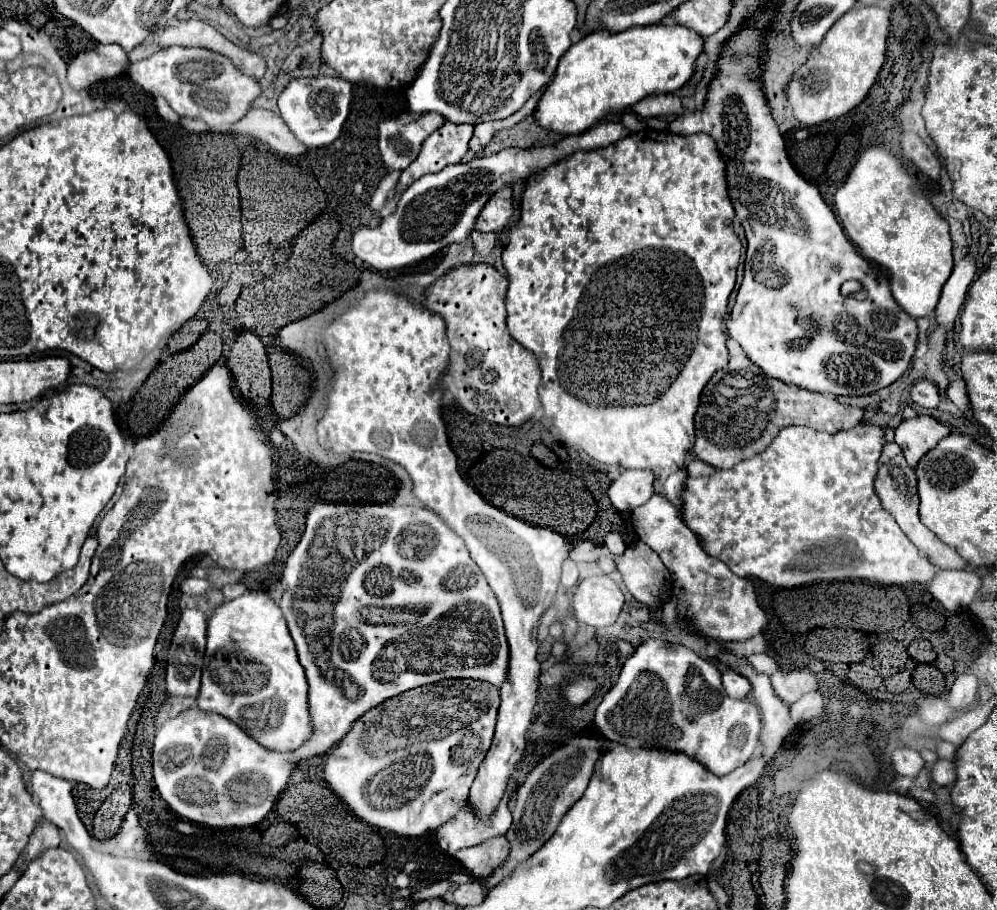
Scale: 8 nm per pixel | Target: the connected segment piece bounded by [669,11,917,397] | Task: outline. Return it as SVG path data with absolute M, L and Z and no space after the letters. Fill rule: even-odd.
M763 11L727 41L719 59L719 75L709 85L705 109L701 113L681 111L681 115L669 123L669 131L677 135L711 135L727 161L729 199L733 201L747 237L743 283L737 291L737 301L729 319L725 321L729 337L735 339L747 357L767 375L781 379L783 383L831 395L871 395L895 383L909 369L917 343L917 321L897 305L891 295L889 279L879 267L871 265L855 251L831 207L821 199L819 189L795 171L785 153L783 137L761 91L759 55L763 51L763 35L771 15L771 11ZM761 249L763 267L751 267L749 263L761 253ZM847 279L857 279L863 285L867 291L865 301L841 295L841 285Z

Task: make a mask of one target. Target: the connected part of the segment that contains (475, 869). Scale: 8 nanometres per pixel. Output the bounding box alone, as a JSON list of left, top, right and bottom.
[455,837,509,880]

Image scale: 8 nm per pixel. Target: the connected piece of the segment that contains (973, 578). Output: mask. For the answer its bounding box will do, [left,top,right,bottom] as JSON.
[927,571,981,611]

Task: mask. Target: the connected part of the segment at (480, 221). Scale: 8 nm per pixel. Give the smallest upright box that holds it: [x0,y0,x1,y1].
[475,187,513,231]

